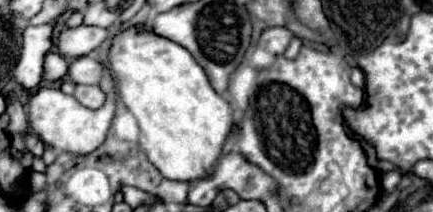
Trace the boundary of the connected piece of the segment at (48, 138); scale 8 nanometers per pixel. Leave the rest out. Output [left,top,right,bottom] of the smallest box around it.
[29,86,115,156]

